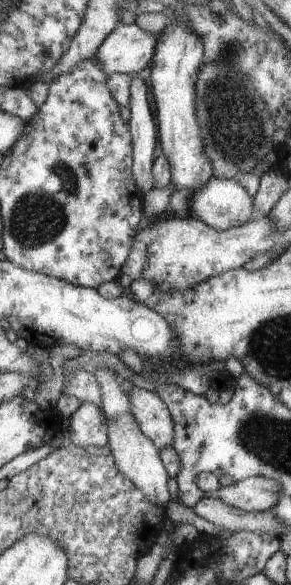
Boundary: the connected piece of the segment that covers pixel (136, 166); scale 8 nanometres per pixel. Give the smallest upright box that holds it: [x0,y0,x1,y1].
[128,75,158,195]

